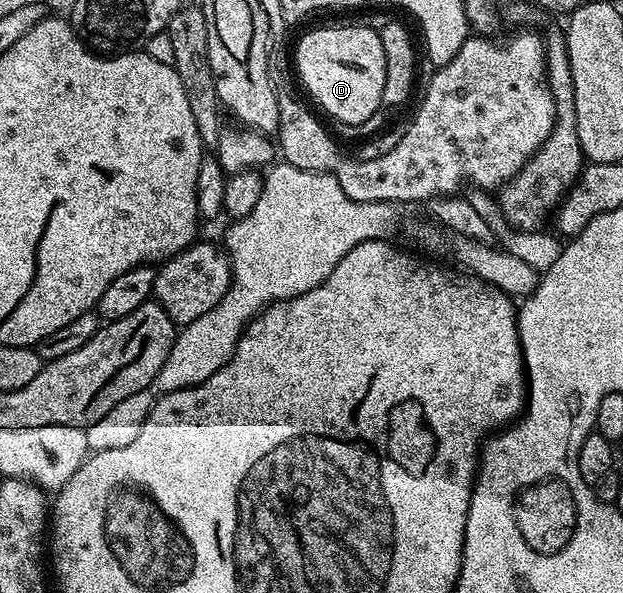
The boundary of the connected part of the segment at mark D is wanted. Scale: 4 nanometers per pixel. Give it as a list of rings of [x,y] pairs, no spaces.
[[[316,27],[300,39],[294,55],[294,71],[300,74],[312,99],[332,119],[356,127],[382,107],[382,85],[386,85],[386,53],[382,53],[380,32],[373,27]]]

